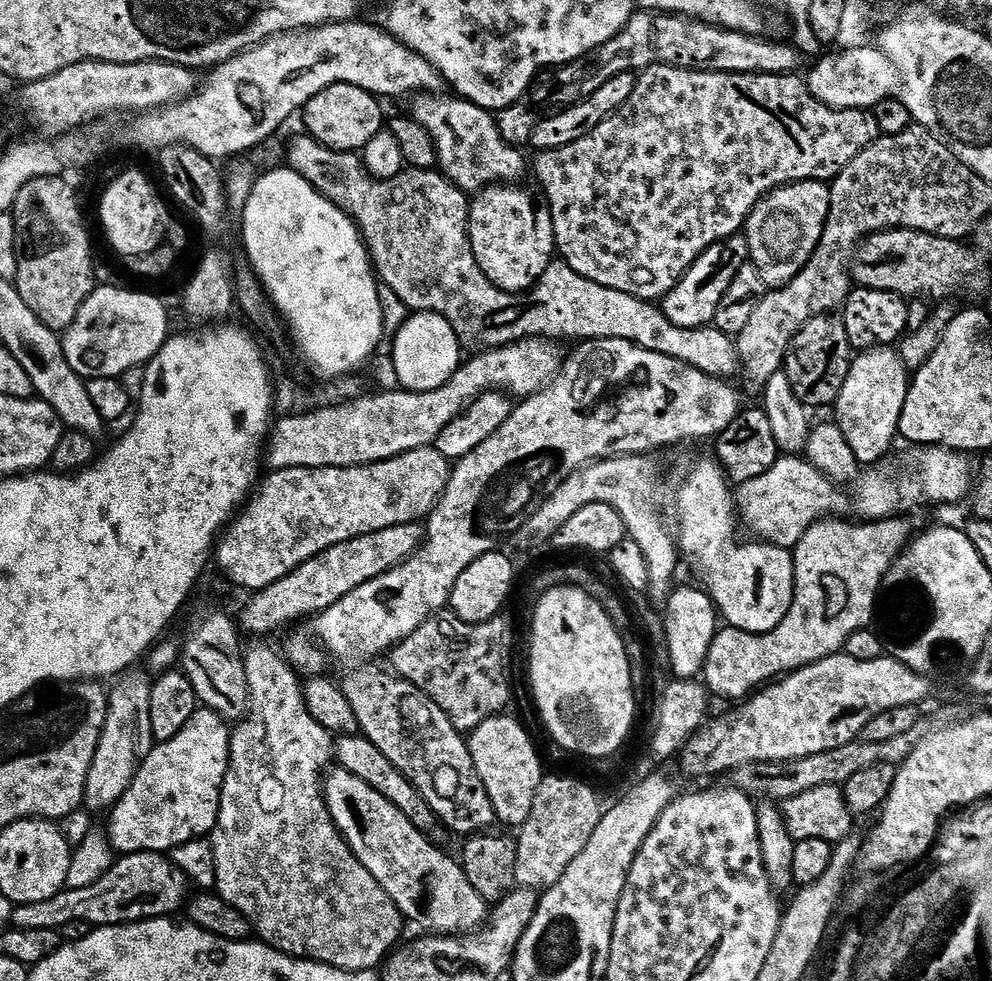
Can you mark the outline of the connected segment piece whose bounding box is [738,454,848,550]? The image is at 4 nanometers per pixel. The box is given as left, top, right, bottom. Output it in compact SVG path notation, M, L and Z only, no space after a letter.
M784 454L776 459L774 466L766 470L766 474L758 474L758 478L750 478L738 488L738 502L742 507L742 512L750 519L756 520L756 526L760 533L769 543L775 543L780 548L789 550L795 549L797 542L810 530L810 526L817 520L822 520L833 515L832 512L837 508L844 512L848 508L848 500L835 488L833 477L825 474L811 460L801 458L796 454Z

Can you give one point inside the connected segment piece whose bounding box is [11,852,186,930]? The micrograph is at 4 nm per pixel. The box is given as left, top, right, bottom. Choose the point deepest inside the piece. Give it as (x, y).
(141, 885)

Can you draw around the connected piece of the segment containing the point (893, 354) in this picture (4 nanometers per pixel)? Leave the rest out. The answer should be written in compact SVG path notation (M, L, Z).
M869 346L853 359L834 405L834 420L840 425L846 442L850 442L857 465L872 466L883 461L892 443L898 440L909 383L910 369L895 347Z

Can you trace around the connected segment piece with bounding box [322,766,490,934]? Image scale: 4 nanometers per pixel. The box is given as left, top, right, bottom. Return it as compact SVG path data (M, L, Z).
M339 766L323 777L324 801L336 829L344 835L350 850L374 874L374 878L390 894L405 921L425 924L436 934L472 934L488 920L489 901L483 900L470 886L463 867L456 864L440 848L435 848L421 829L394 802L382 798L374 786L366 786L362 778Z

